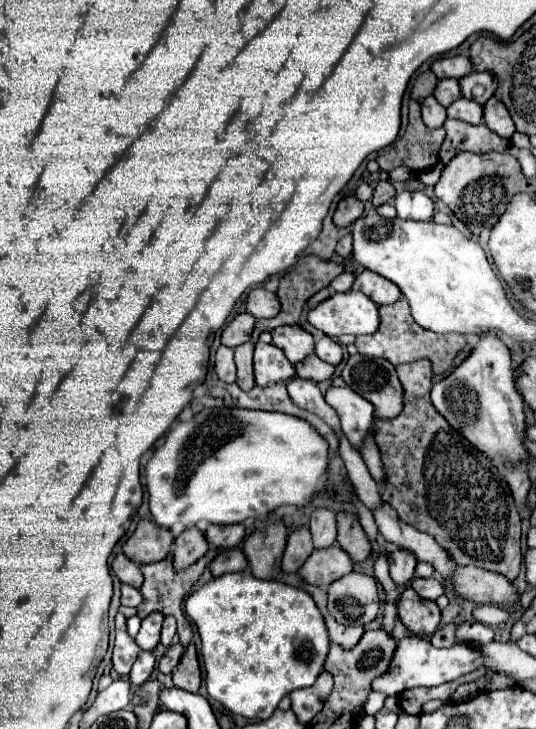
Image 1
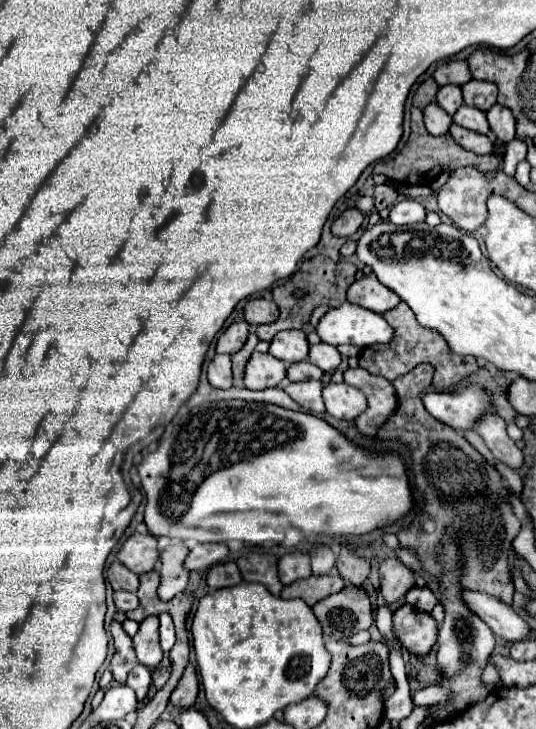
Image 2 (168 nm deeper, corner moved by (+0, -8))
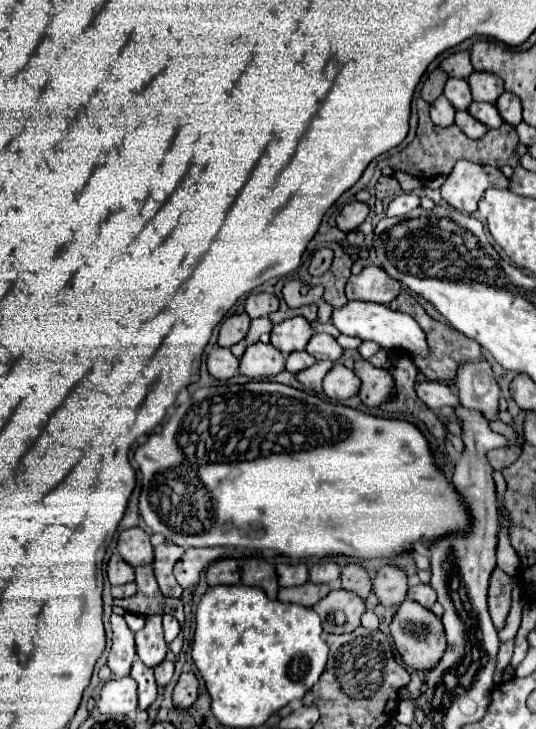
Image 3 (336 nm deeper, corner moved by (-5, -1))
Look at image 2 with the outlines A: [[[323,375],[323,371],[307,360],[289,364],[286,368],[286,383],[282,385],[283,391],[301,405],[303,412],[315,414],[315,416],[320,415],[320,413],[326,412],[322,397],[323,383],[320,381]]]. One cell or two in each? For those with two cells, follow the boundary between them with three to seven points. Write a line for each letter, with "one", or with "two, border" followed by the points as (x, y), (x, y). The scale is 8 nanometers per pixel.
A: two, border (319, 380), (302, 380), (286, 381)

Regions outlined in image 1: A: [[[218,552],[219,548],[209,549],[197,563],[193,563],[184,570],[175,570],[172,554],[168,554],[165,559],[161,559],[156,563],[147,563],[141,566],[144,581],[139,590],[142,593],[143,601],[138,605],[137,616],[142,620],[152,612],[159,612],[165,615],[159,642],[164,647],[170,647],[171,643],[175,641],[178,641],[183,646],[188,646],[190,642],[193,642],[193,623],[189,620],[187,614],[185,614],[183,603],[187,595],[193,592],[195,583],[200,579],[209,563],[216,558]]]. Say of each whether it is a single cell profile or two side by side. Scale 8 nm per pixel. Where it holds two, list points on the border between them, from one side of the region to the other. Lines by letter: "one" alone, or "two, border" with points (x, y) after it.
A: two, border (165, 616), (170, 615), (175, 620), (176, 640)

